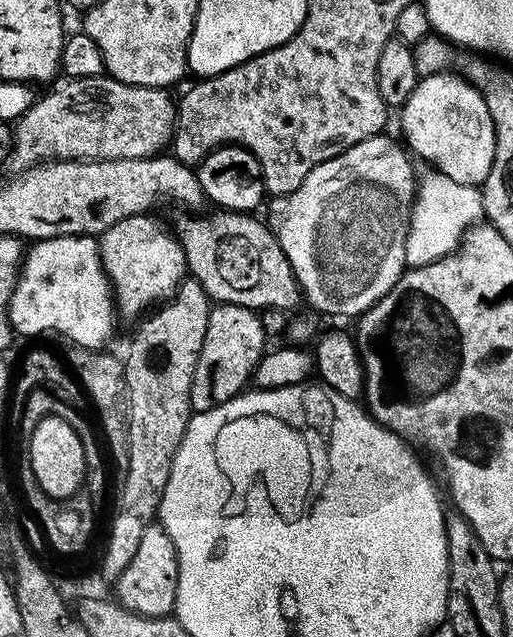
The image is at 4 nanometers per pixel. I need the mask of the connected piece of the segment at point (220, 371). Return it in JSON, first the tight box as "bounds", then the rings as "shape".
{"bounds":[192,304,269,413],"shape":[[[215,304],[209,314],[209,326],[205,326],[205,342],[201,342],[197,366],[193,370],[192,413],[213,410],[244,391],[252,383],[257,362],[268,348],[269,337],[256,309],[236,304]]]}

